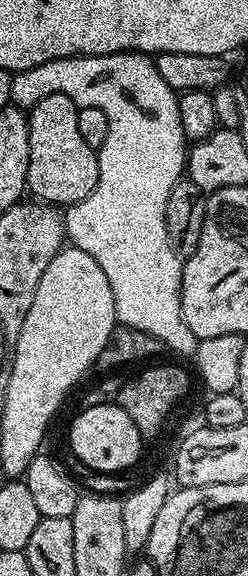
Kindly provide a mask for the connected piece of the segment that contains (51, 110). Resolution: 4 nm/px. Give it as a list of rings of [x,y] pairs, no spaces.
[[[49,94],[40,100],[40,104],[29,107],[26,189],[43,204],[59,208],[75,206],[76,203],[86,199],[98,183],[98,151],[92,149],[80,136],[78,121],[76,121],[79,109],[80,107],[72,99],[63,94]]]

